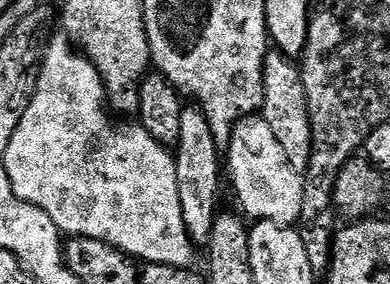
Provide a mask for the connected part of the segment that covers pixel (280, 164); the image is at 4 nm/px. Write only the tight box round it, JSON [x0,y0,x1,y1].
[228,119,303,226]

